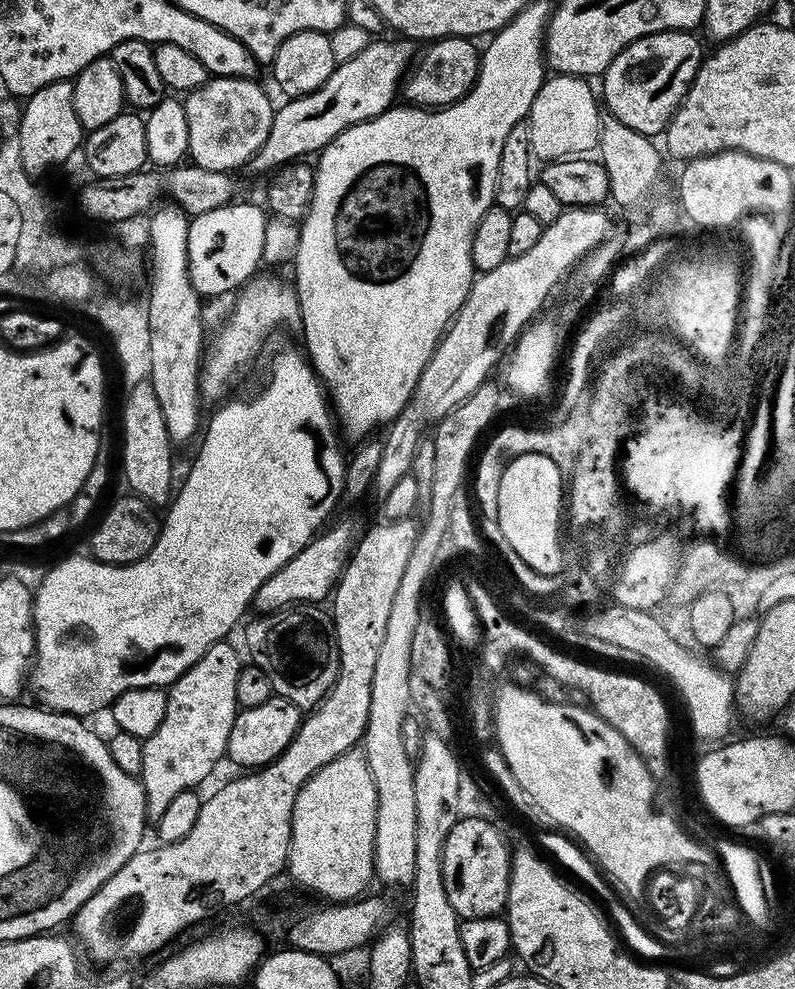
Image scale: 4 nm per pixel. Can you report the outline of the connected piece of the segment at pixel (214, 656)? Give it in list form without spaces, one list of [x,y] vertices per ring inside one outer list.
[[[221,642],[210,646],[210,650],[206,650],[206,654],[202,654],[202,658],[198,658],[198,662],[194,662],[194,666],[190,666],[190,670],[186,670],[177,678],[173,684],[167,689],[168,701],[166,702],[166,718],[162,718],[162,726],[158,726],[158,730],[154,730],[154,734],[150,734],[144,741],[144,749],[142,750],[142,770],[138,777],[140,785],[144,788],[144,797],[146,798],[146,810],[148,811],[147,819],[155,822],[156,819],[166,811],[166,806],[170,806],[170,801],[178,794],[189,790],[199,789],[201,785],[208,780],[207,776],[212,776],[216,771],[216,764],[220,760],[225,759],[228,743],[230,742],[230,726],[234,726],[234,718],[238,711],[236,707],[236,699],[234,698],[234,682],[238,682],[238,674],[242,667],[242,659],[234,649],[228,645],[228,642]]]

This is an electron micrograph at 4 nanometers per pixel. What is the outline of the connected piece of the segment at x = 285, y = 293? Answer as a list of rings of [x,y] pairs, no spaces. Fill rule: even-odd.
[[[260,277],[250,280],[241,289],[242,296],[237,300],[213,346],[211,343],[202,364],[200,377],[199,389],[205,399],[214,400],[227,390],[232,374],[261,350],[270,330],[278,324],[295,323],[299,319],[299,304],[295,291],[274,278]]]

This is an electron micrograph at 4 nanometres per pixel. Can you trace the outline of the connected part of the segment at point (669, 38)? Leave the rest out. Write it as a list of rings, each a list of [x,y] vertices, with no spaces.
[[[691,31],[655,32],[630,42],[630,46],[621,50],[614,58],[614,62],[610,62],[610,66],[602,74],[602,81],[604,80],[603,107],[611,116],[618,118],[618,122],[630,126],[630,130],[638,130],[643,136],[659,137],[665,131],[672,115],[676,113],[676,109],[680,107],[680,103],[684,101],[684,95],[688,93],[688,87],[694,82],[705,55],[706,48],[700,45],[699,38]]]

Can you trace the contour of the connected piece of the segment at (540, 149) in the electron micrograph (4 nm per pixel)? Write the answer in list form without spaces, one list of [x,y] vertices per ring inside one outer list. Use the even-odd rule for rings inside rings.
[[[552,74],[545,79],[526,117],[532,154],[537,161],[576,158],[581,154],[591,153],[588,151],[591,148],[593,151],[599,145],[602,108],[598,103],[597,93],[595,96],[588,84],[591,83],[579,76]]]

